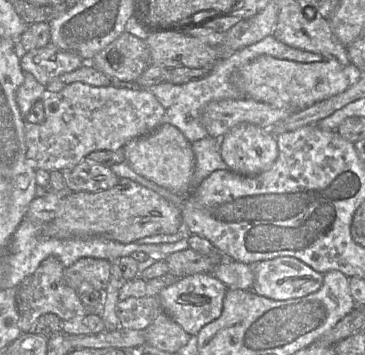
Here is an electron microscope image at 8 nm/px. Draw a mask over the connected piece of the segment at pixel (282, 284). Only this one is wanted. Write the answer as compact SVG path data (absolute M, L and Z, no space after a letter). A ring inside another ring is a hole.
M281 256L252 265L252 290L272 300L300 298L317 292L323 284L323 274L295 257Z

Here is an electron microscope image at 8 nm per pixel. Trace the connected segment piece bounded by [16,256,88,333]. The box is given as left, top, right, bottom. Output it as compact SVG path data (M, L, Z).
M55 256L42 261L37 270L24 278L16 289L16 305L19 314L18 326L22 333L34 333L37 320L44 314L55 314L61 320L71 320L77 316L88 315L78 293L66 285L64 266Z

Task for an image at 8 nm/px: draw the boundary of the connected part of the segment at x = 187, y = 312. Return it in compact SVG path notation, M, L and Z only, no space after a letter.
M198 273L179 277L175 283L162 289L158 297L163 311L191 336L220 317L227 289L215 276Z

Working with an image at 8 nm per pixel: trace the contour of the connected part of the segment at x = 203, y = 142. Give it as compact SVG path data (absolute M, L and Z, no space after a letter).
M207 136L191 143L195 155L195 168L191 179L192 189L213 171L228 169L220 154L220 139Z

